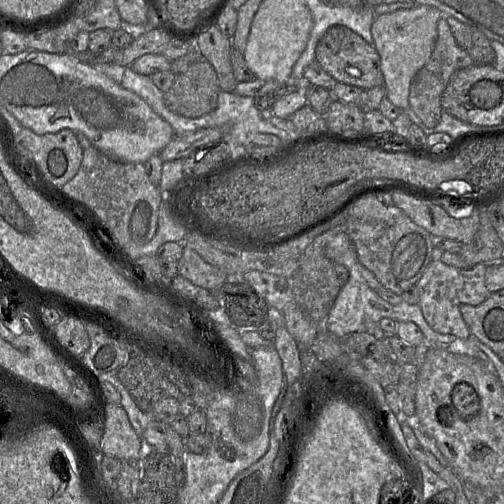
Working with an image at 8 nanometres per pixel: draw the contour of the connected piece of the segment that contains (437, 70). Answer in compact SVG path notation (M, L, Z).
M444 16L439 19L437 29L438 37L434 50L426 65L414 77L409 89L409 106L428 128L434 128L440 122L443 111L440 99L452 74L474 64L468 52L456 42Z

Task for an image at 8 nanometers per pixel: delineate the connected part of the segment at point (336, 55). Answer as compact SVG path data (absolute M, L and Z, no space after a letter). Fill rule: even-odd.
M343 25L330 27L318 41L315 60L337 82L368 90L384 85L380 55L373 45Z

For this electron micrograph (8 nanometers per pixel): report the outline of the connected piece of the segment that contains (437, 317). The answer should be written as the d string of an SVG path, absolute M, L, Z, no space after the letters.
M440 260L431 261L416 284L419 292L419 306L428 325L440 334L454 335L465 341L471 335L460 312L461 304L481 304L488 296L485 285L486 264L475 264L467 269L447 265Z

